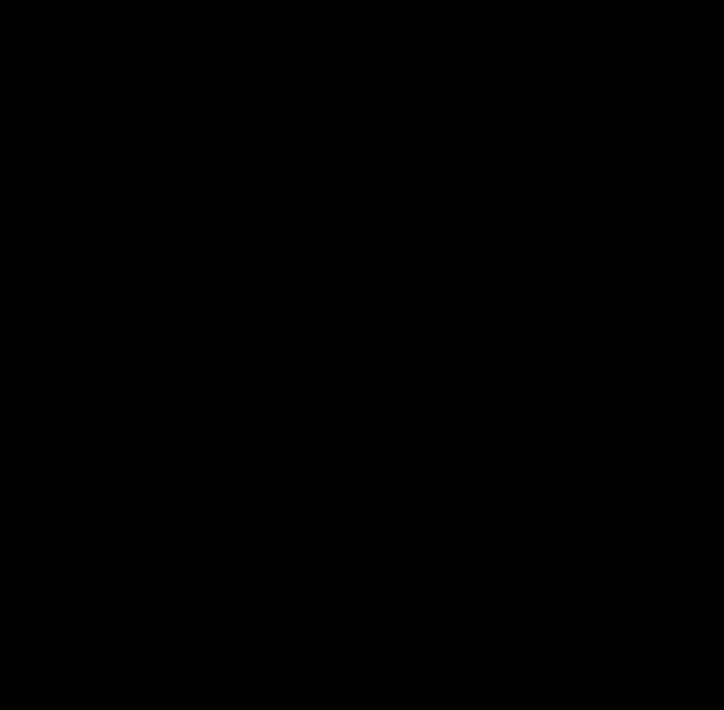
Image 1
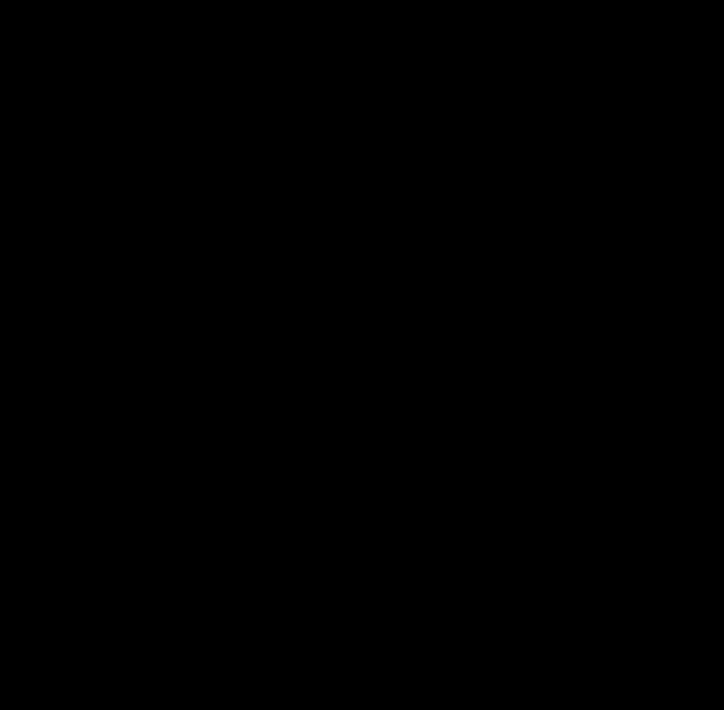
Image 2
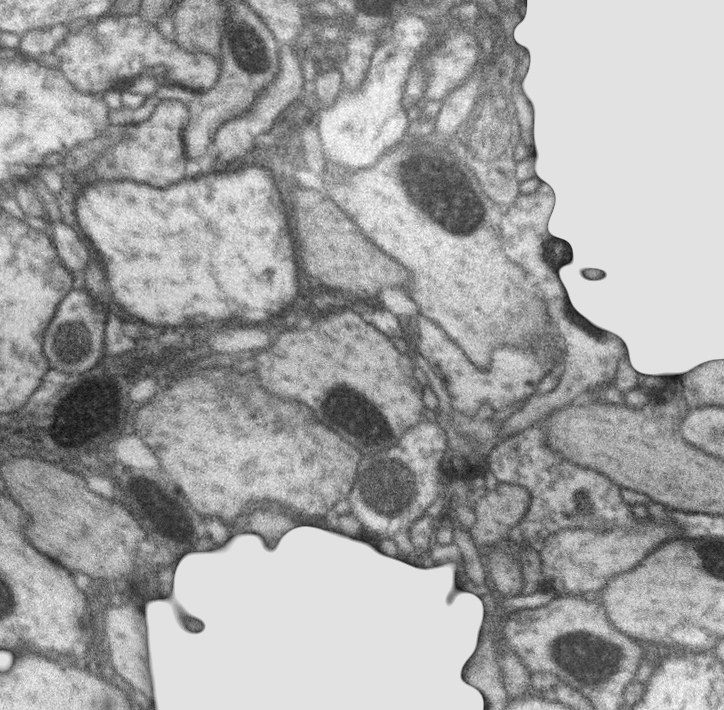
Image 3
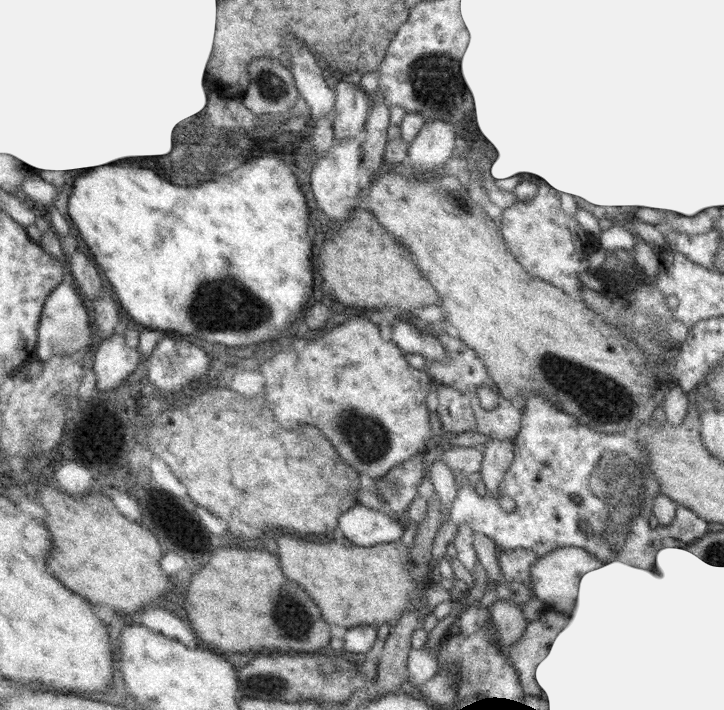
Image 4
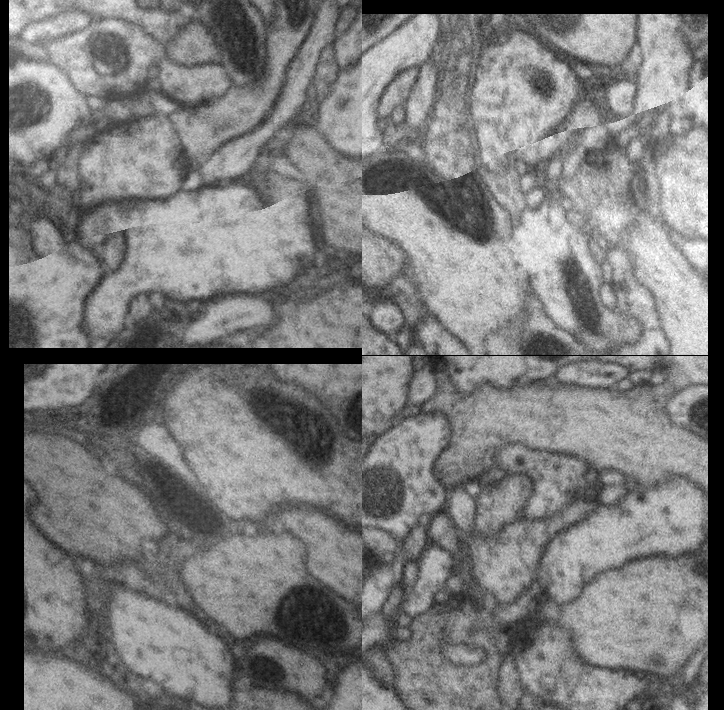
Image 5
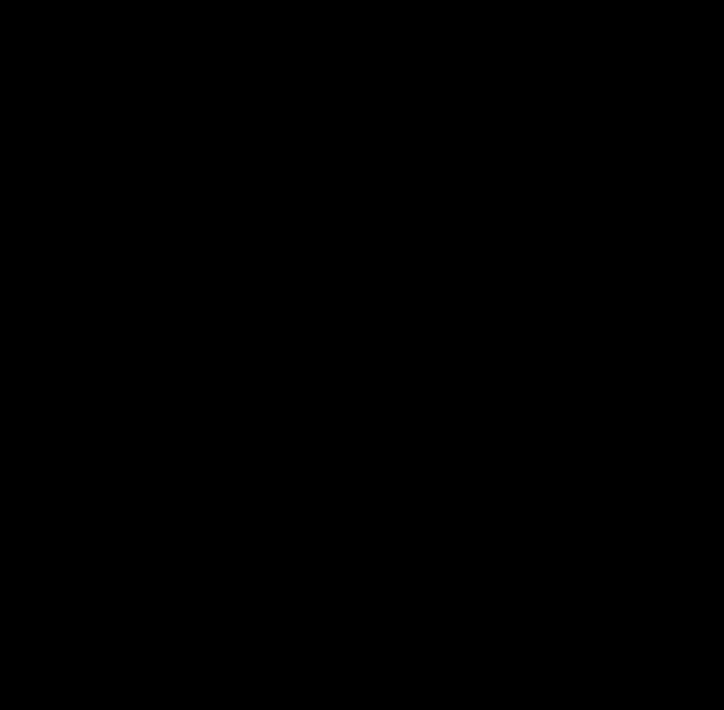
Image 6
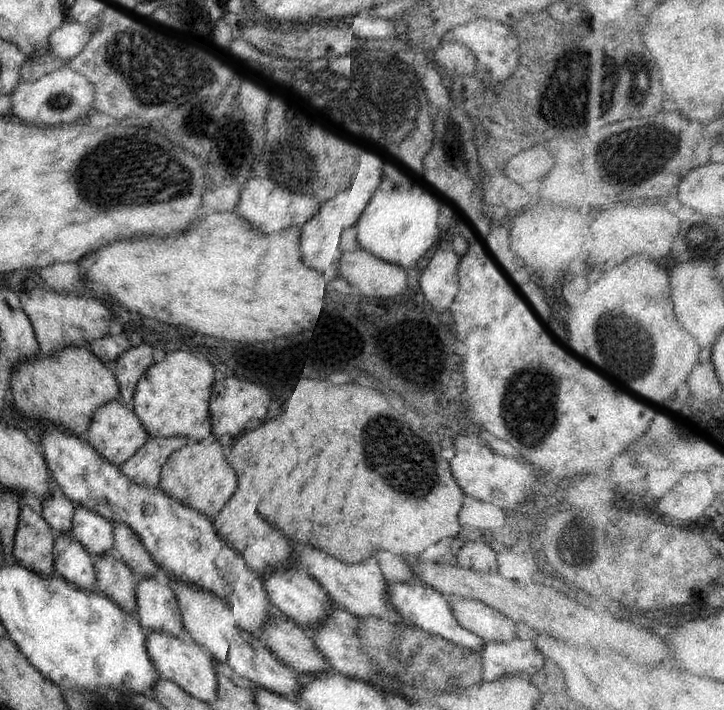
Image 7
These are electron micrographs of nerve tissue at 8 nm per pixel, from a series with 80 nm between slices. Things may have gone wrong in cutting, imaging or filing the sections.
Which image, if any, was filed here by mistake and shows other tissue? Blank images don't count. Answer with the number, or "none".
7

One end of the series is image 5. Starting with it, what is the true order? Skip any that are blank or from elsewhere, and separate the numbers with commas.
5, 3, 4

